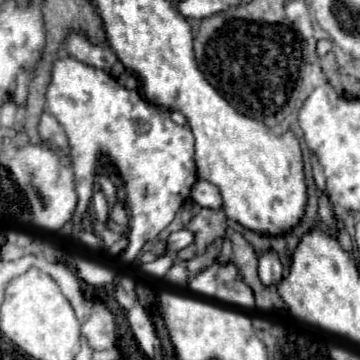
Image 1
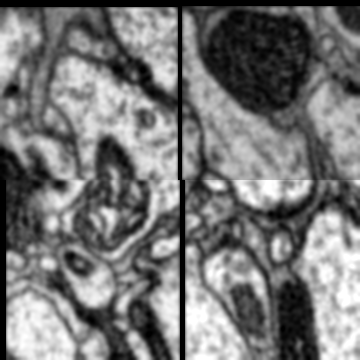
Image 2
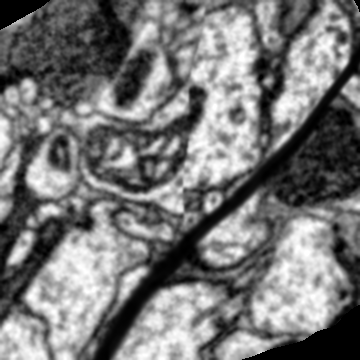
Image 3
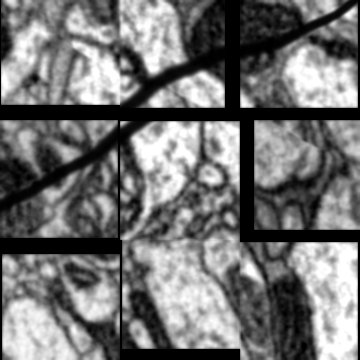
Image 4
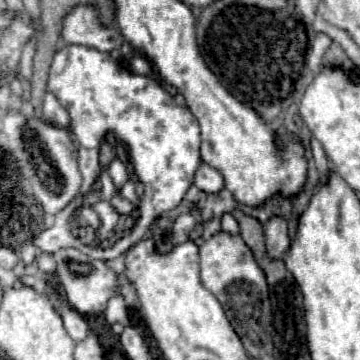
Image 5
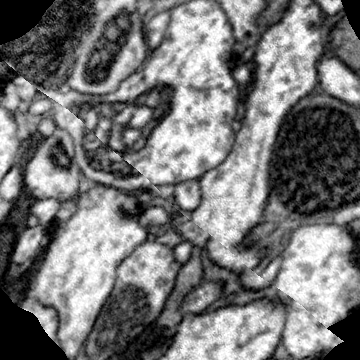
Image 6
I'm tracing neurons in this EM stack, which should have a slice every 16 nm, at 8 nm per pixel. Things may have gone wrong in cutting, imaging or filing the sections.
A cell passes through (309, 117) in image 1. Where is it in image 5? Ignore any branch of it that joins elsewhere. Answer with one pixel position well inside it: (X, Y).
(358, 123)

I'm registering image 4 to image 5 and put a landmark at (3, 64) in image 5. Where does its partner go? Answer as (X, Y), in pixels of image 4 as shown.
(20, 66)

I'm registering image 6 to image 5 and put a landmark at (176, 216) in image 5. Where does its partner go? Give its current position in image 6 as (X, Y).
(158, 205)

